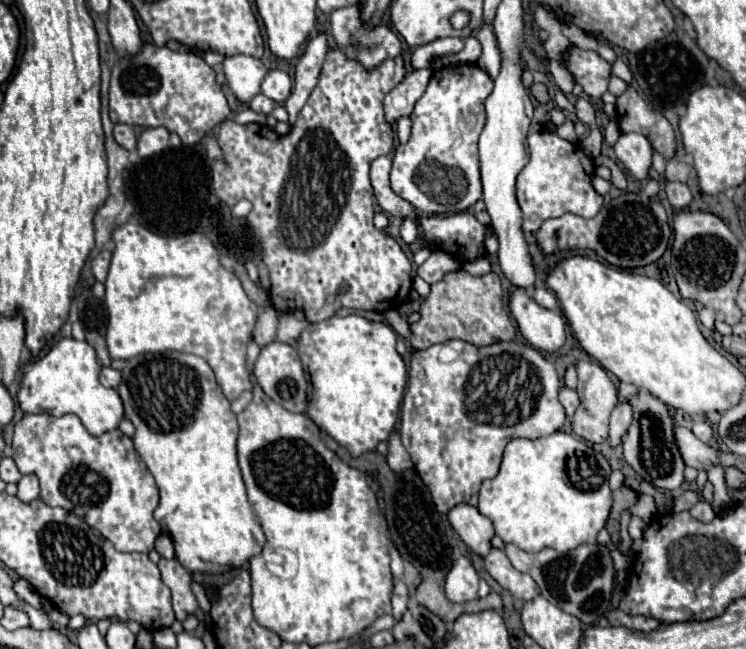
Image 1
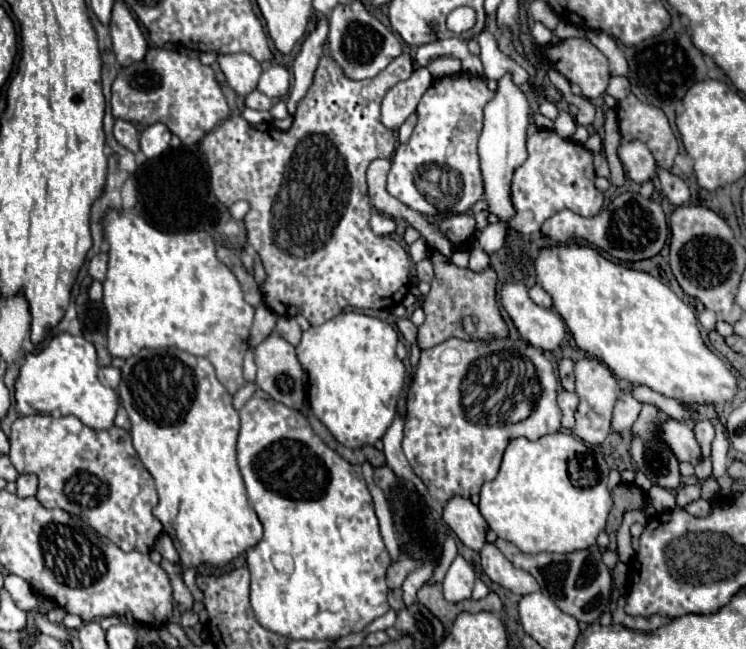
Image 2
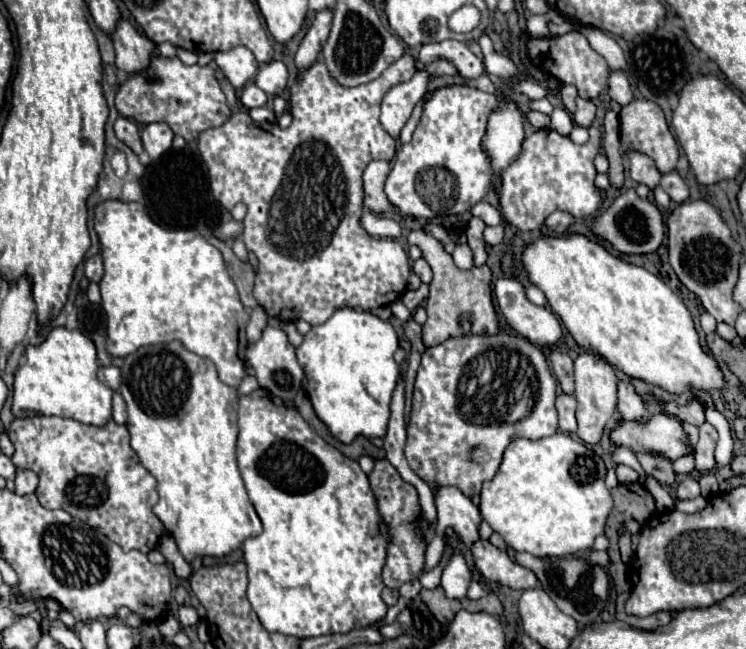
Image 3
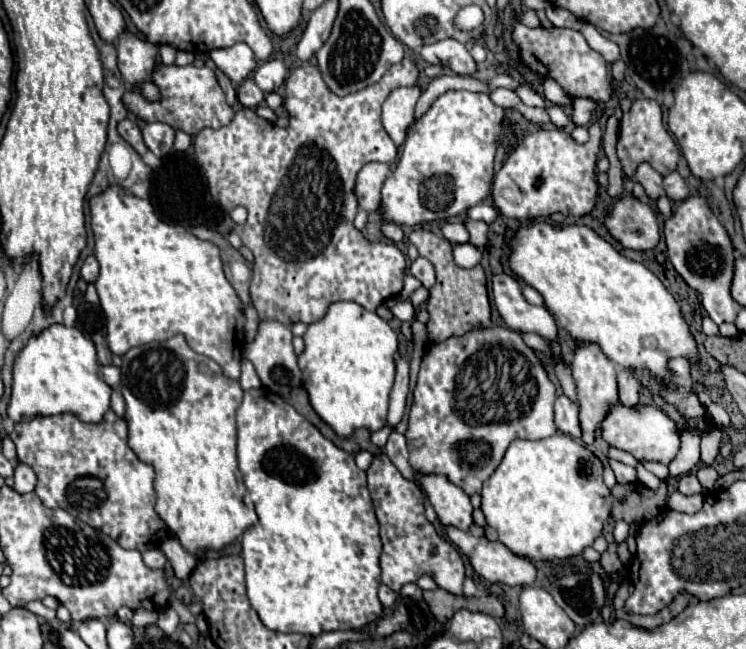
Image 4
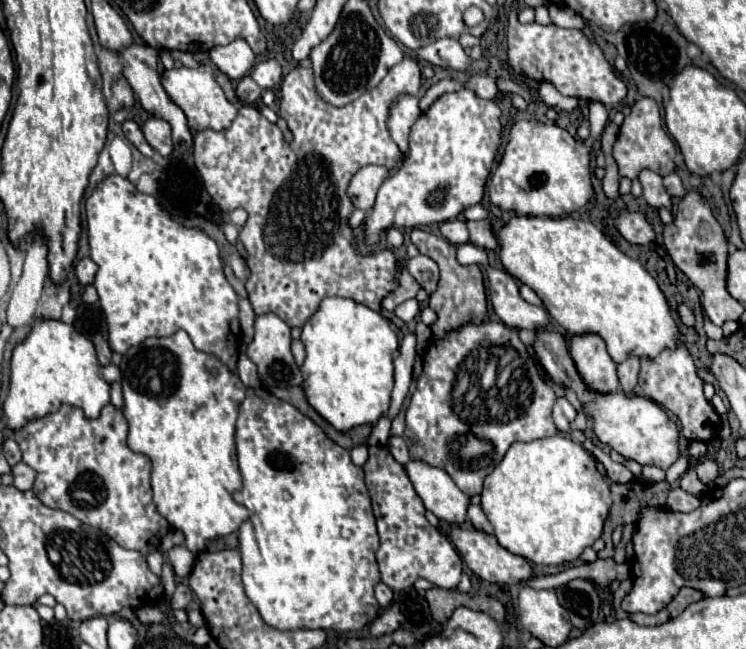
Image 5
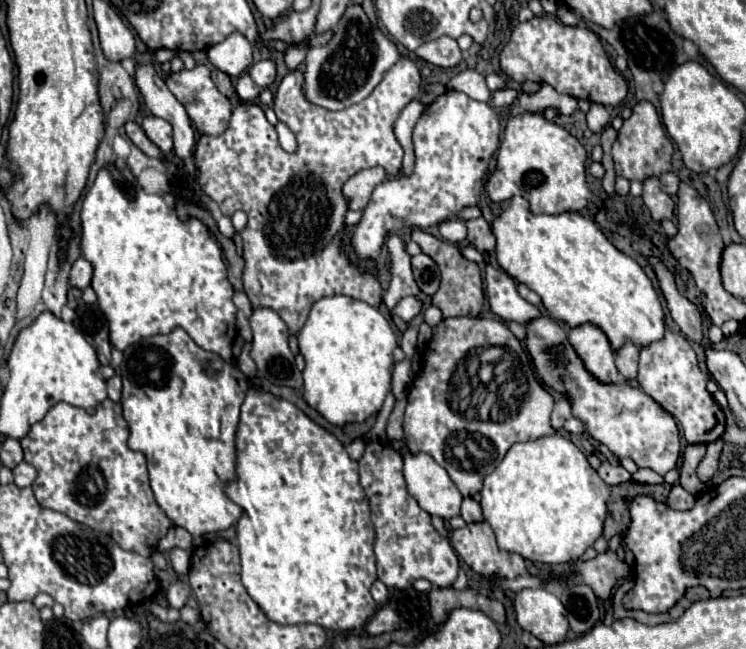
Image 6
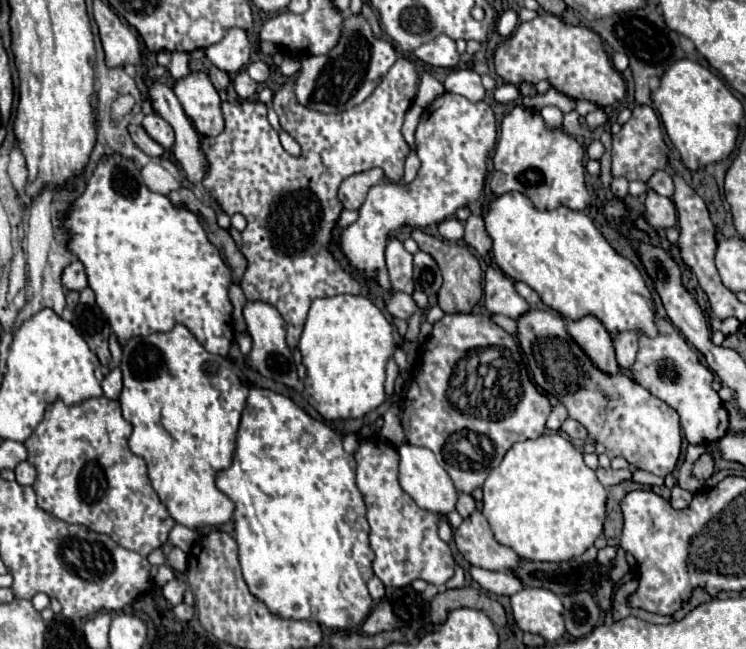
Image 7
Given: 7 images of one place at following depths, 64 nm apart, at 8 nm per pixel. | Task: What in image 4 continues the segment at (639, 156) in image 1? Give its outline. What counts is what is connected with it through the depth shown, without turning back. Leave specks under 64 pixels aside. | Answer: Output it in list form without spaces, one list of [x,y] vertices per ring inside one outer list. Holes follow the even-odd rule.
[[[640,164],[640,166],[638,166],[638,170],[636,170],[636,180],[644,186],[646,196],[648,196],[650,200],[658,200],[660,196],[666,196],[664,188],[662,188],[662,176],[660,176],[654,168],[650,168],[648,164]]]

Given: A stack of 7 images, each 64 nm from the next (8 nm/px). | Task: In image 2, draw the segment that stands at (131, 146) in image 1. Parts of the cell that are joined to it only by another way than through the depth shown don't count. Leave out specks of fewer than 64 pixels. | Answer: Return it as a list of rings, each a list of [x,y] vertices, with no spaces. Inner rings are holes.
[[[116,120],[114,124],[114,136],[116,140],[126,146],[130,152],[140,152],[140,142],[138,142],[138,130],[134,128],[134,124],[126,122],[126,120]]]

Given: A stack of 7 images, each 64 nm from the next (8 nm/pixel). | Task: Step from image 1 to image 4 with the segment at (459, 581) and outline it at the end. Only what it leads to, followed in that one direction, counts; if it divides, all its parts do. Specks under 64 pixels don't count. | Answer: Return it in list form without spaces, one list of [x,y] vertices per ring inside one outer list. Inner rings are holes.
[[[386,452],[374,456],[366,474],[368,474],[368,490],[374,500],[376,518],[380,524],[382,582],[390,586],[394,592],[400,592],[404,584],[416,582],[420,576],[428,574],[434,578],[434,582],[440,588],[452,594],[462,594],[462,582],[464,582],[462,556],[426,520],[424,494],[420,492],[416,482],[404,478],[400,470],[390,462]]]

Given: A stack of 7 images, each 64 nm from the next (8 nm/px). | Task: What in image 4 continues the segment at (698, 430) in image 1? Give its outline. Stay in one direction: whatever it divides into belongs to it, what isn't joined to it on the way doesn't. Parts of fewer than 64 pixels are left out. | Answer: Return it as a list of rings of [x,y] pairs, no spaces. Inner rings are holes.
[[[718,428],[710,430],[710,432],[704,432],[702,434],[702,444],[700,444],[700,460],[704,464],[712,464],[716,454],[718,454],[718,446],[720,446],[720,438],[722,438],[722,432]]]

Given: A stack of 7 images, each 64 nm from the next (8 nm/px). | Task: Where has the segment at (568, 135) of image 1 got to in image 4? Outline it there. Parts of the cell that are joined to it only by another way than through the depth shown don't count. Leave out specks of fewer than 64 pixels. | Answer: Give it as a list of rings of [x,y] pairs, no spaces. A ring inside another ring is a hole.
[[[548,106],[548,116],[550,116],[552,124],[558,128],[564,128],[568,124],[568,116],[562,106]]]

